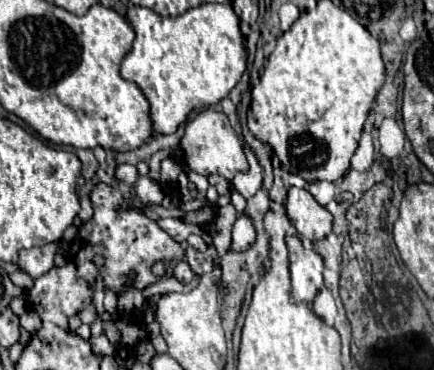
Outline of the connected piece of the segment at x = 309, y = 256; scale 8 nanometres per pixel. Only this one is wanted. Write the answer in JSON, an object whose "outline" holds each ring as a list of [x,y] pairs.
{"outline":[[[286,237],[286,245],[290,253],[292,297],[300,303],[312,303],[324,285],[324,259],[314,249],[306,249],[298,237]]]}

